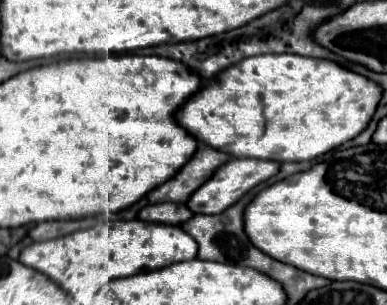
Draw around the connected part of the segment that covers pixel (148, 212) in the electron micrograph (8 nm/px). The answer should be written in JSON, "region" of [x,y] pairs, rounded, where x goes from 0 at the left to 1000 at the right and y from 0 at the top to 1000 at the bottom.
{"region":[[[408,666],[372,679],[357,711],[367,725],[398,725],[398,731],[429,731],[429,738],[470,738],[486,725],[486,711],[501,711],[501,698],[475,666]]]}

